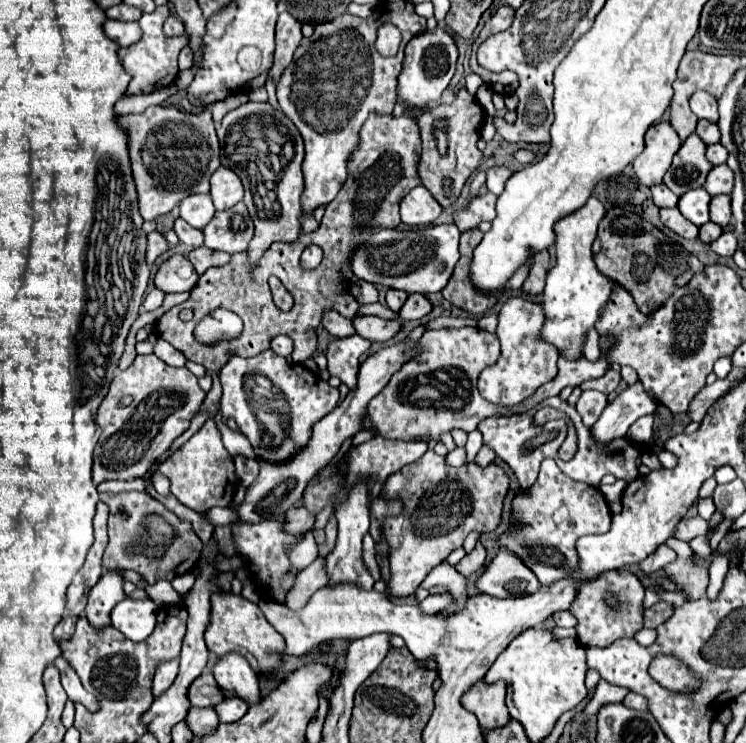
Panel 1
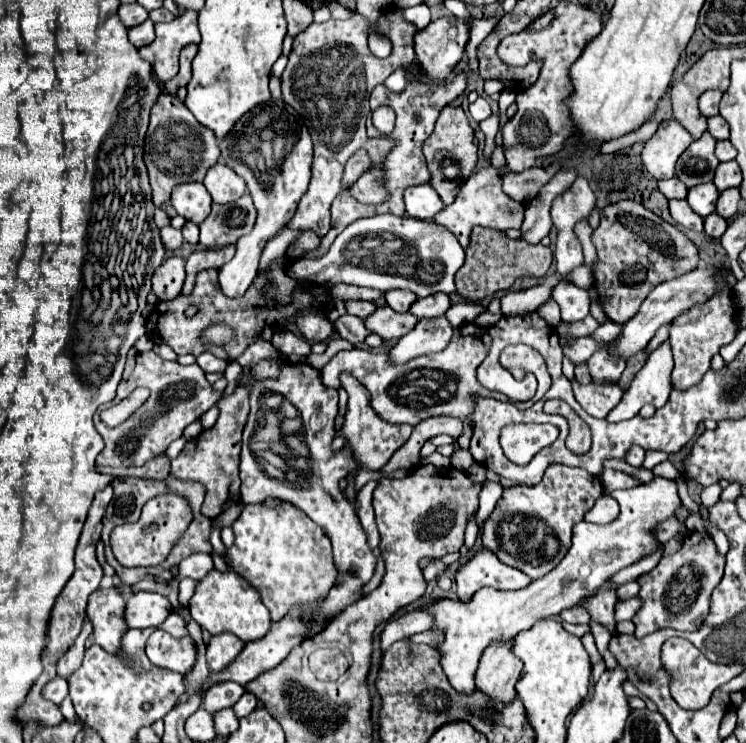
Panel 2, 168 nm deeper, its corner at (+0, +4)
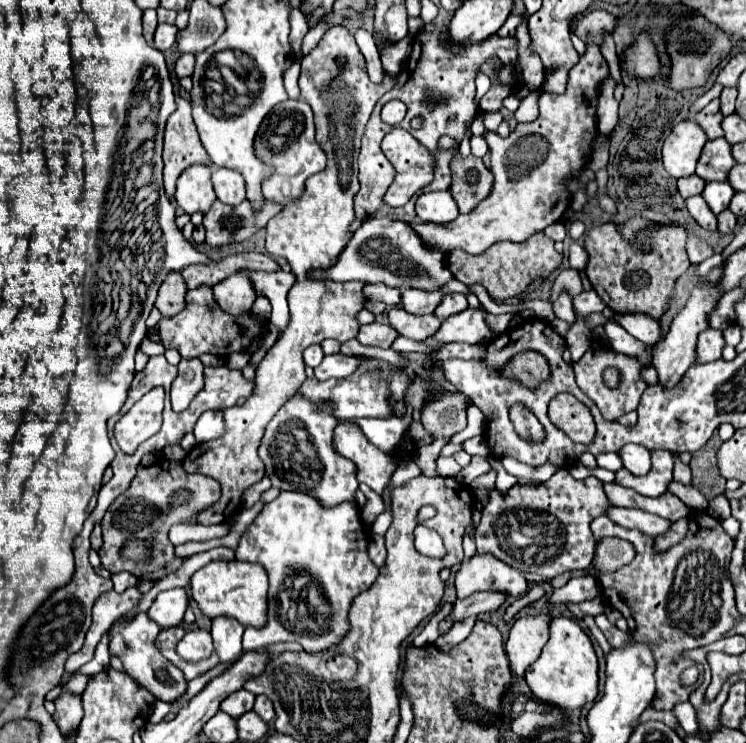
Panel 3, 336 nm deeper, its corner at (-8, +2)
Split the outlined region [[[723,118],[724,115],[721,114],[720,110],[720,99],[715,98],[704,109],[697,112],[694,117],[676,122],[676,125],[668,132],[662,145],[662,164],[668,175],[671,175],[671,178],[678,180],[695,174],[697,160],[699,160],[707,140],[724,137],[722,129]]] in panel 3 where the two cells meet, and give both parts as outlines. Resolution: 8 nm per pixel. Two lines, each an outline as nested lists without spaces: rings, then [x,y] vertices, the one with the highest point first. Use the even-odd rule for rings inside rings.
[[[712,99],[704,109],[694,115],[694,121],[707,134],[708,140],[724,137],[722,119],[724,115],[720,110],[720,99]]]
[[[693,117],[676,122],[662,145],[664,170],[676,180],[695,174],[697,160],[707,140],[707,134]]]

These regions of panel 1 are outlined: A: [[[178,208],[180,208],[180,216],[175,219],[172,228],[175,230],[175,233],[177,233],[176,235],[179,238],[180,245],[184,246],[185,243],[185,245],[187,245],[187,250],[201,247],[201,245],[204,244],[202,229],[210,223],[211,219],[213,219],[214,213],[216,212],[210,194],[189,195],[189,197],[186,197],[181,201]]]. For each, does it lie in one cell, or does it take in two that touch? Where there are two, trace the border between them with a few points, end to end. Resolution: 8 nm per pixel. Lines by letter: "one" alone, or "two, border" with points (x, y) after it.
A: two, border (179, 216), (188, 224), (201, 230)

